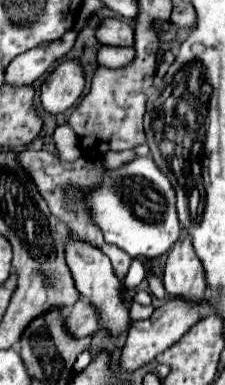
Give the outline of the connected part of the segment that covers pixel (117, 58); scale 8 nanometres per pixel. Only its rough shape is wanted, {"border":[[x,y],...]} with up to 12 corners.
{"border":[[134,47],[98,49],[98,63],[110,69],[128,65]]}

